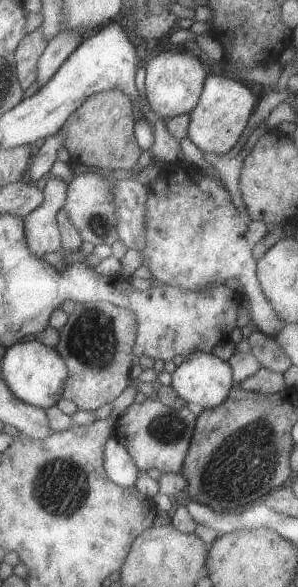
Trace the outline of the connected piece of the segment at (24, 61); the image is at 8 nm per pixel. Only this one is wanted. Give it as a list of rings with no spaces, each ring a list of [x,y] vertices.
[[[39,27],[30,32],[16,50],[19,78],[24,89],[32,87],[38,79],[38,68],[41,55],[48,47],[49,39]]]

